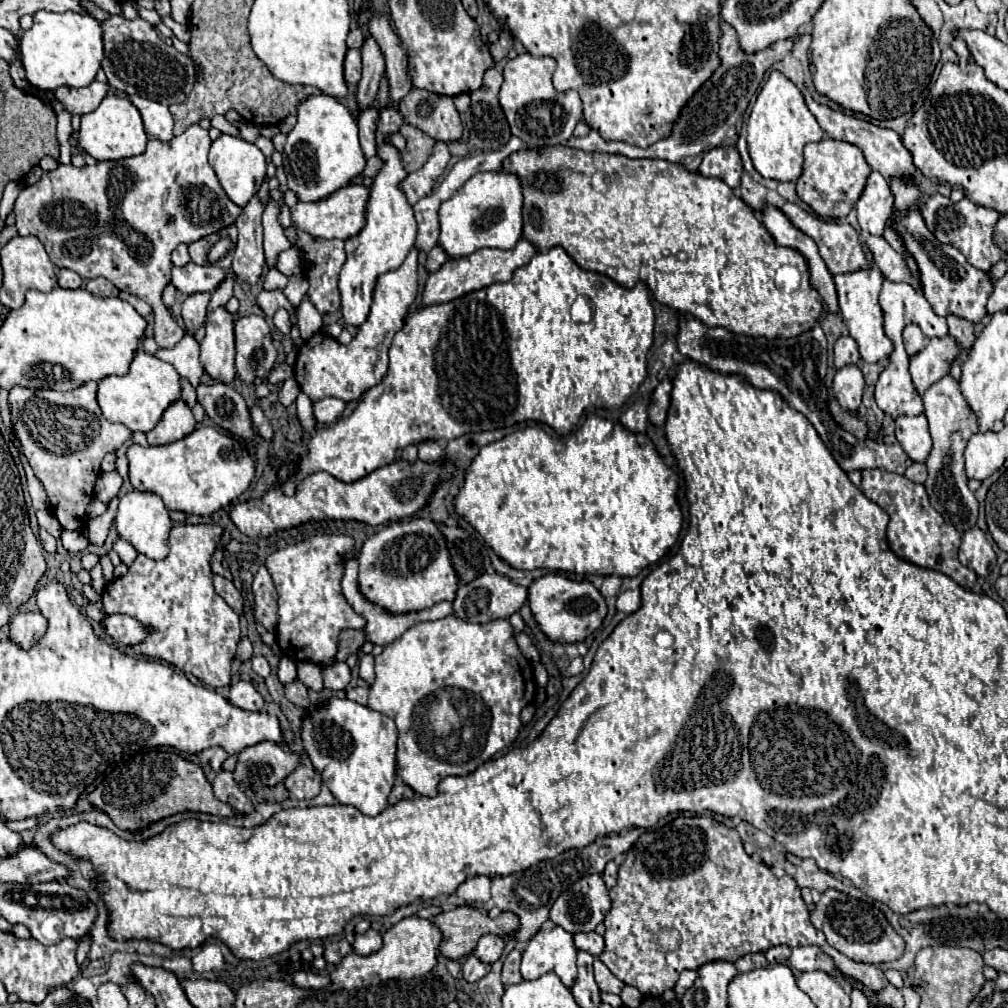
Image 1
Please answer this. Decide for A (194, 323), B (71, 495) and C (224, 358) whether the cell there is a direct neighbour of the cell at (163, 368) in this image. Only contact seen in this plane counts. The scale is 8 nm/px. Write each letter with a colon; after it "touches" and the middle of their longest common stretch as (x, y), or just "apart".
A: apart
B: touches (103, 413)
C: apart

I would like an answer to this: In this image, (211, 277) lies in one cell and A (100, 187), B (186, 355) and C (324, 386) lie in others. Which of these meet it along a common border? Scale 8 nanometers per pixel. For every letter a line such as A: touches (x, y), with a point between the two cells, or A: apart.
A: touches (171, 274)
B: apart
C: apart

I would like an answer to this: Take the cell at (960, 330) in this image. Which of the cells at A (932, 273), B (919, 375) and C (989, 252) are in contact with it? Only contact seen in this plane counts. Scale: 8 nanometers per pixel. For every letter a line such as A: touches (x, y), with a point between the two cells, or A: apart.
A: touches (961, 317)
B: touches (956, 341)
C: apart

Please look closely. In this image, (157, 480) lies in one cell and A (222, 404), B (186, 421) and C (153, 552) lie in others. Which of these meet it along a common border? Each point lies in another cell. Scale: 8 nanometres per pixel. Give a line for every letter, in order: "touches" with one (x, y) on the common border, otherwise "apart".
A: touches (233, 435)
B: touches (175, 441)
C: touches (157, 494)

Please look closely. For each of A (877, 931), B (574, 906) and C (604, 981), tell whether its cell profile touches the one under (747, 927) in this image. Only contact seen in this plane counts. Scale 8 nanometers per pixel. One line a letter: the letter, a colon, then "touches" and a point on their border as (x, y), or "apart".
A: touches (836, 948)
B: touches (610, 905)
C: touches (611, 971)

